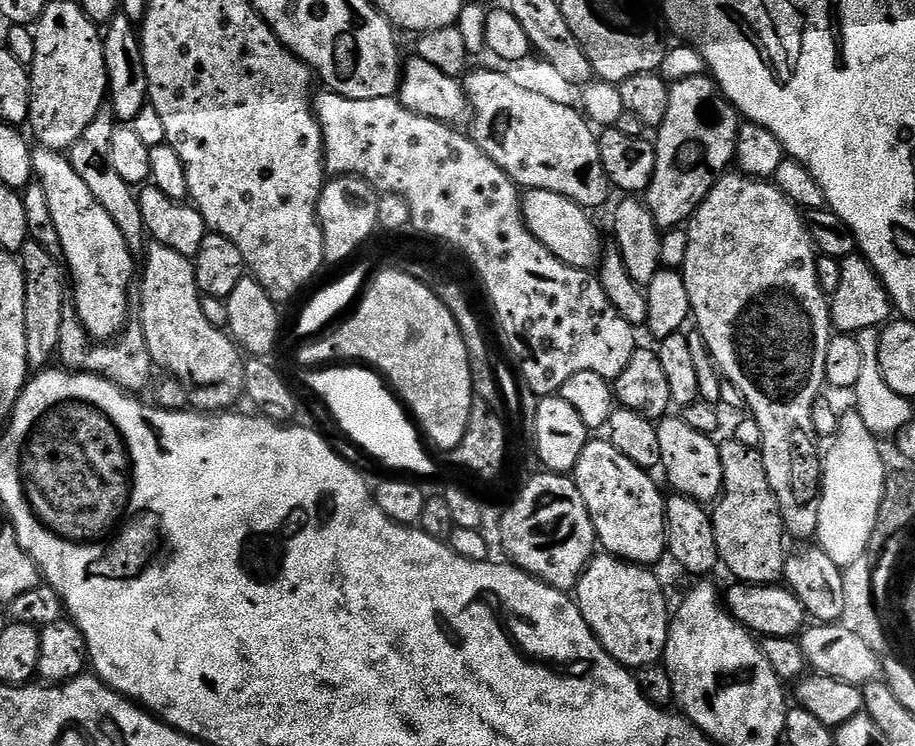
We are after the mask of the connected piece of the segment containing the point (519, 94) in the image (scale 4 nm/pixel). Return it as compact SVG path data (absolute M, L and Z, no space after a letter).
M499 70L471 72L462 80L472 120L470 139L515 184L524 190L550 190L589 210L607 202L610 185L602 166L600 141L577 109L576 113L567 103L558 104L522 90Z

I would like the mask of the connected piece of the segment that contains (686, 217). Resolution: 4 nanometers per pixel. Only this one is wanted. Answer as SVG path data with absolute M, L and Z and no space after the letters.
M711 75L686 78L669 87L666 114L654 132L656 165L646 193L648 209L661 229L672 230L691 221L697 206L725 175L724 167L733 163L741 123L736 107L722 95Z

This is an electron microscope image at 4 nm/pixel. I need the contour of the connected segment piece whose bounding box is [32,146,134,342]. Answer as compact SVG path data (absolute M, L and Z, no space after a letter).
M36 146L32 148L32 160L32 175L35 183L42 186L42 194L46 194L46 206L50 210L50 218L54 218L54 230L60 239L59 251L64 252L62 260L70 277L70 300L76 305L76 316L93 340L115 341L128 323L127 291L134 279L134 255L129 247L129 237L121 230L117 217L110 215L103 203L90 194L90 186L82 182L78 170L74 170L71 159L65 153Z

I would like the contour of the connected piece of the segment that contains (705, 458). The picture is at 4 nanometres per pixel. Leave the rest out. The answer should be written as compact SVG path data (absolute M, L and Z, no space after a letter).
M675 414L663 417L656 424L656 429L658 430L662 472L668 475L668 480L672 483L671 491L701 502L719 500L724 490L724 479L722 478L722 458L717 441L712 436L686 426L684 419Z

